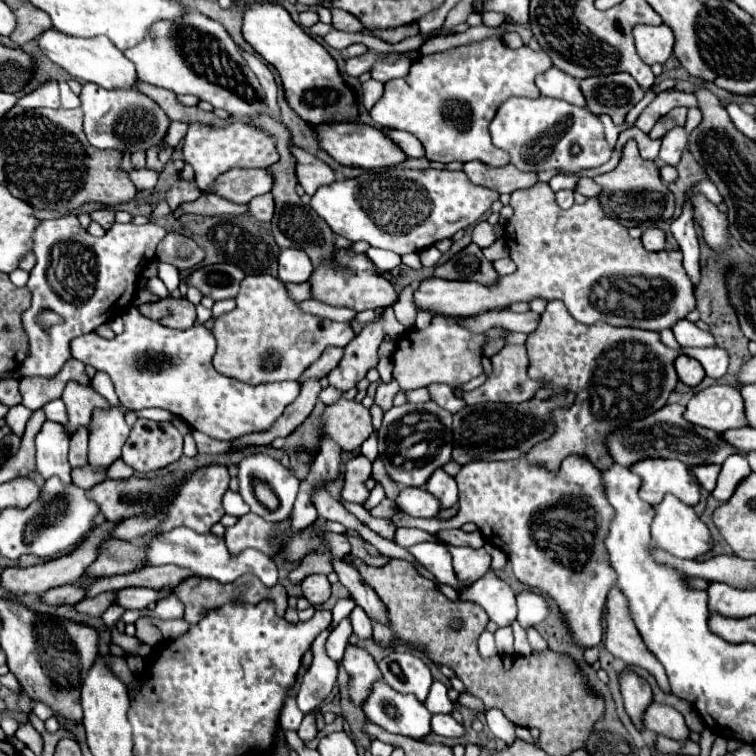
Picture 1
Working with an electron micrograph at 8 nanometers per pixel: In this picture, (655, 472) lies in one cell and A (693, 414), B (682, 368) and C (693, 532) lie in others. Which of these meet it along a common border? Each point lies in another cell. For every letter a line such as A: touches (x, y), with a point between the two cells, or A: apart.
A: apart
B: apart
C: touches (675, 497)

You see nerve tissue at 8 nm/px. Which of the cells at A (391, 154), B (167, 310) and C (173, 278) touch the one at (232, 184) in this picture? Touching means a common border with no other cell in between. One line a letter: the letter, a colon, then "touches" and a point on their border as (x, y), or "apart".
A: apart
B: apart
C: apart

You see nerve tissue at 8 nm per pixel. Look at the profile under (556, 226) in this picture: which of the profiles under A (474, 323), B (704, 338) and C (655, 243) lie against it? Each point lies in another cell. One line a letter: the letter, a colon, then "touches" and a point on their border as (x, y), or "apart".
A: touches (484, 311)
B: touches (677, 321)
C: touches (649, 250)

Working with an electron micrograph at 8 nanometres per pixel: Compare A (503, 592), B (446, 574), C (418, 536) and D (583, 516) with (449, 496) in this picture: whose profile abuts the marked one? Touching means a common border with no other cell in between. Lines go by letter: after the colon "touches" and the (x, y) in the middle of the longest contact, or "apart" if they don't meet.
A: apart
B: apart
C: apart
D: touches (457, 489)

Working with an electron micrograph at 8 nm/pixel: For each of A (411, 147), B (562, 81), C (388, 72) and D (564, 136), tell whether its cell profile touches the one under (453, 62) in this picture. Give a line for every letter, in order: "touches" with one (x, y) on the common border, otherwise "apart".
A: touches (413, 135)
B: touches (536, 83)
C: touches (401, 76)
D: touches (494, 117)

